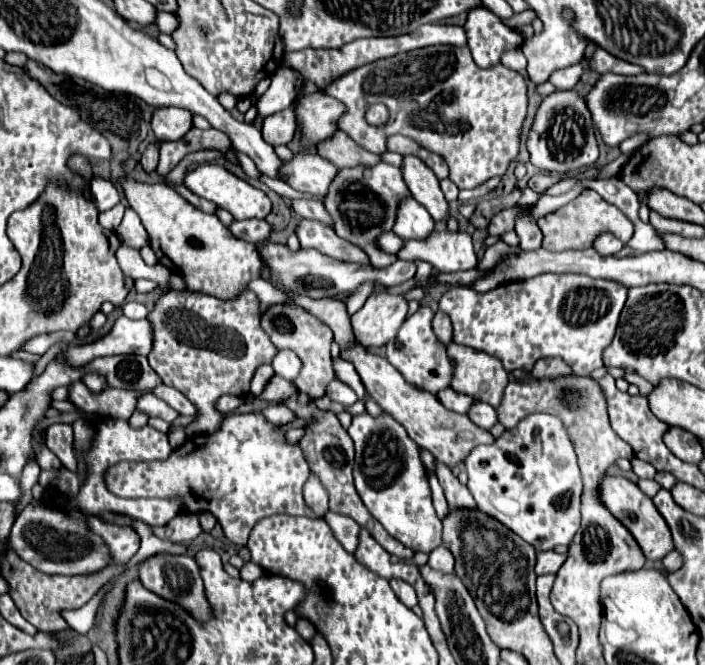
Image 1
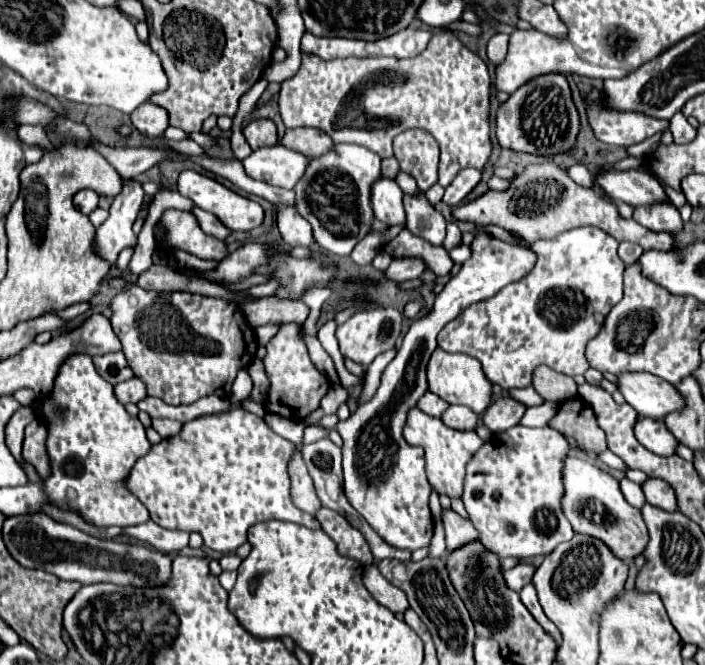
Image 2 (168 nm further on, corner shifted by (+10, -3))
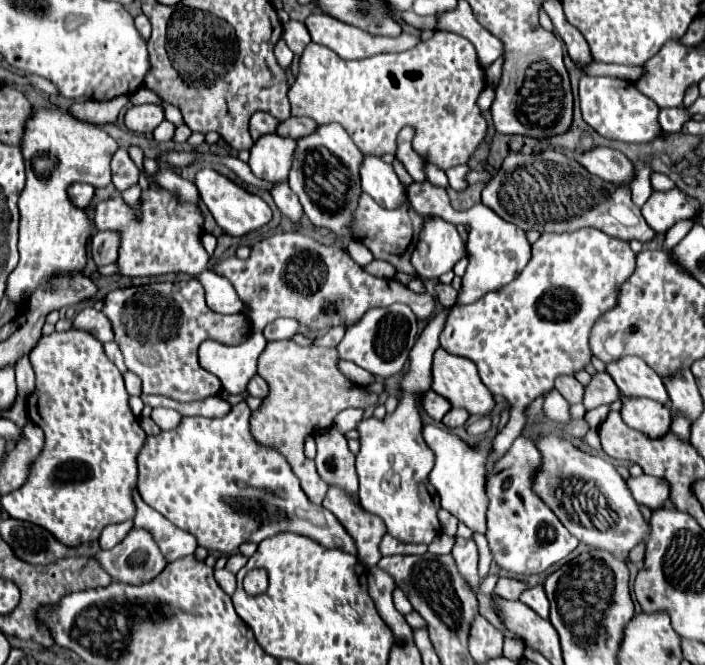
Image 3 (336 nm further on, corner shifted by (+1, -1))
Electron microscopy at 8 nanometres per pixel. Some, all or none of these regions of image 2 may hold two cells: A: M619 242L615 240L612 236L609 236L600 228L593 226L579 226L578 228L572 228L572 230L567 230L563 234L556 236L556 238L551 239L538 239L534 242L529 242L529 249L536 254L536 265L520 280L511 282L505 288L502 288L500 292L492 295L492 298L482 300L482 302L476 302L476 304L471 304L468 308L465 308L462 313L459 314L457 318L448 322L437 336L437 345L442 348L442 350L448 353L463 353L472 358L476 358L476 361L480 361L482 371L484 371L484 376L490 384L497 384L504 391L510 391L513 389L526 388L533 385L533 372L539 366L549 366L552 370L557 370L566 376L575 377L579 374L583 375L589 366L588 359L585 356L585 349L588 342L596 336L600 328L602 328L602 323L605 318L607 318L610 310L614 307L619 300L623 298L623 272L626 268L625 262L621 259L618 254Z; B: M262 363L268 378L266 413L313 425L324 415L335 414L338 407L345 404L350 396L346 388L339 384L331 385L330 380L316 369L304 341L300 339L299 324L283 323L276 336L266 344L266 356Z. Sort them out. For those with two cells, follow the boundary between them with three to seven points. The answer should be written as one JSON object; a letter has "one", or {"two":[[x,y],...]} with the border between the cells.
{"A":"one","B":{"two":[[331,385],[321,398],[317,410],[302,420]]}}

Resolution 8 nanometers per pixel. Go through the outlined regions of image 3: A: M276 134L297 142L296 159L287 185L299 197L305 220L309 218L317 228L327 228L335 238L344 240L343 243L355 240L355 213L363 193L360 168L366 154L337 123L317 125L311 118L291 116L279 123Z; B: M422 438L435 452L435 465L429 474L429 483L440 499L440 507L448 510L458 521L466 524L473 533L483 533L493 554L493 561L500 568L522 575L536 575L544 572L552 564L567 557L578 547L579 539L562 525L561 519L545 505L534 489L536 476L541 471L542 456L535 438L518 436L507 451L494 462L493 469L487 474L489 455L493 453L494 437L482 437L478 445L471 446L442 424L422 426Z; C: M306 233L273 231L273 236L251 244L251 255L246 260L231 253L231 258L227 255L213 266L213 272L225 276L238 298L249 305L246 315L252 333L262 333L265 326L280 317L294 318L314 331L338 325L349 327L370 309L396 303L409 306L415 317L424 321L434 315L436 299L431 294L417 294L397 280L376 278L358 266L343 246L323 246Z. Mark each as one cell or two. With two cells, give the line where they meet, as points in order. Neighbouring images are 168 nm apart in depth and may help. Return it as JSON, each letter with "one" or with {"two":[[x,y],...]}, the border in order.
{"A":{"two":[[318,125],[311,134],[295,140]]},"B":{"two":[[487,474],[483,486],[487,498],[485,530],[483,533]]},"C":"one"}

